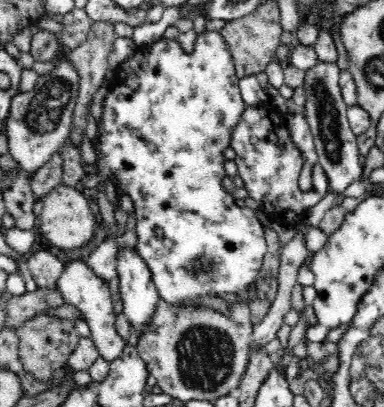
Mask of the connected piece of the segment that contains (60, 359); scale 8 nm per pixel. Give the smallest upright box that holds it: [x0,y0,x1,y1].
[16,313,81,381]

